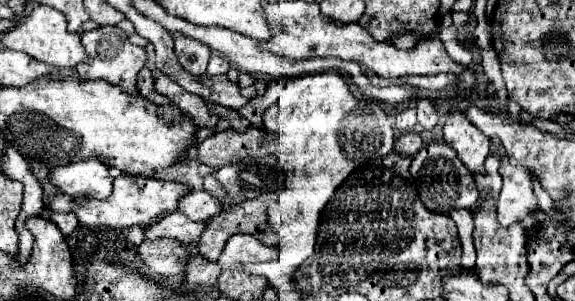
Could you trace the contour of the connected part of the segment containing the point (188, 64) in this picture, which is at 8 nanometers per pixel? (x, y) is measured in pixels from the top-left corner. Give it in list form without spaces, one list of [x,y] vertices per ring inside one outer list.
[[[175,32],[173,40],[175,40],[175,54],[179,58],[179,64],[193,76],[205,74],[207,62],[211,58],[211,50],[205,44],[183,36],[181,32]]]

